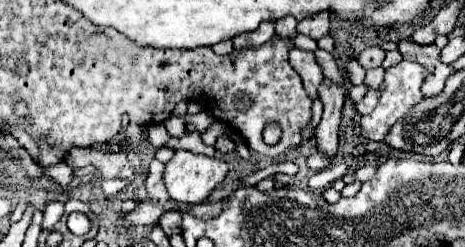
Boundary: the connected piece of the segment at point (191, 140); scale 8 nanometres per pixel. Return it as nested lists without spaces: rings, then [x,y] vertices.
[[[194,131],[194,133],[186,133],[186,135],[180,137],[180,139],[168,139],[166,147],[174,149],[174,151],[176,151],[176,149],[186,149],[195,154],[206,155],[206,157],[212,157],[212,155],[216,153],[214,147],[208,147],[208,145],[202,143],[202,137],[200,137],[198,131]]]

